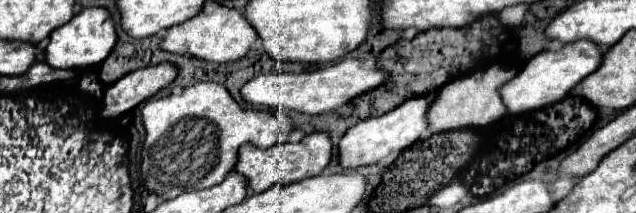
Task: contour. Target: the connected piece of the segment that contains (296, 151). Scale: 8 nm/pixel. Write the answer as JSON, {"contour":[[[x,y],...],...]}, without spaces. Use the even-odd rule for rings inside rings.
{"contour":[[[315,132],[315,134],[303,136],[303,140],[295,142],[295,144],[281,142],[271,148],[255,148],[251,144],[245,144],[245,146],[241,146],[241,150],[237,154],[237,164],[233,170],[239,172],[241,176],[245,176],[249,190],[257,194],[257,192],[269,190],[275,184],[293,184],[303,178],[317,176],[323,172],[323,168],[329,164],[329,160],[331,160],[331,140],[323,132]]]}

